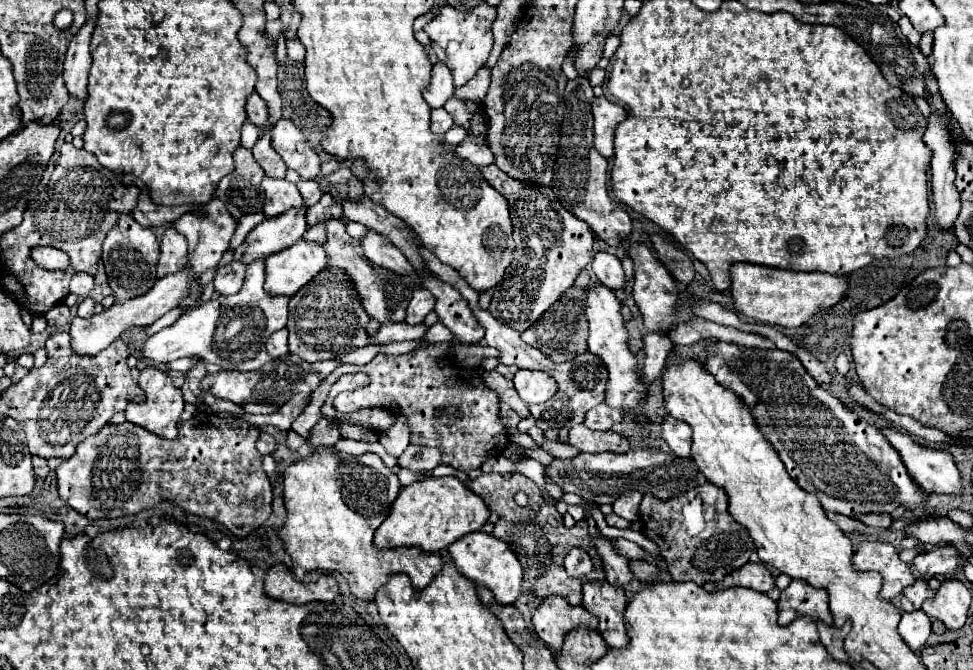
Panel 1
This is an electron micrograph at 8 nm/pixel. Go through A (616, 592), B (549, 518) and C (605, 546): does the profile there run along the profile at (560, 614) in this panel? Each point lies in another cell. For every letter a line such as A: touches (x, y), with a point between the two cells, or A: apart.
A: touches (590, 613)
B: touches (564, 599)
C: apart

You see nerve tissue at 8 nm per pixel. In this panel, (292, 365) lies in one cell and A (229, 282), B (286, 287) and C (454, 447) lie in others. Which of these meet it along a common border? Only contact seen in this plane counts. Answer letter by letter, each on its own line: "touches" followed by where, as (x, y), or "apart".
A: apart
B: apart
C: touches (321, 381)

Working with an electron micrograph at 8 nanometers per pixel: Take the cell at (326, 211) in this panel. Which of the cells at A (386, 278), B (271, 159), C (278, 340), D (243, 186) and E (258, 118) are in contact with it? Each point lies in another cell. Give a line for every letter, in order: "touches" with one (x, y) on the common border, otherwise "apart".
A: touches (334, 218)
B: apart
C: apart
D: apart
E: apart

